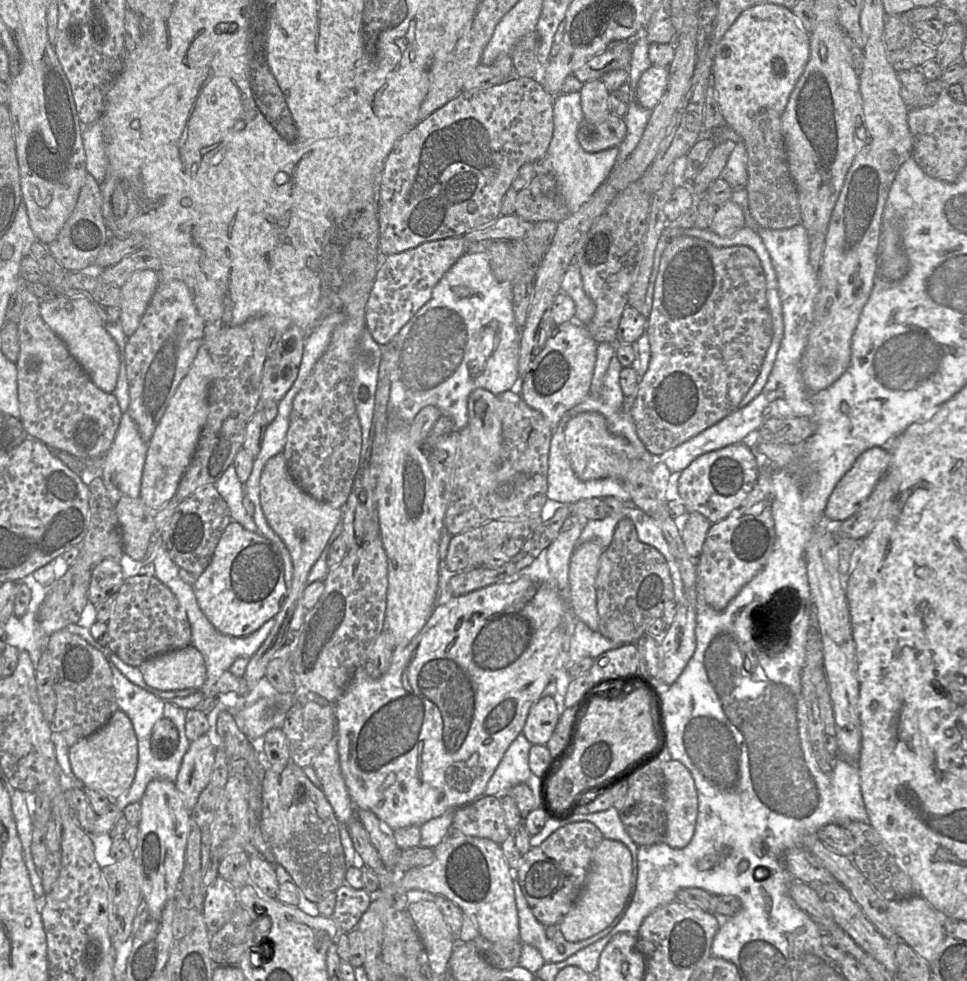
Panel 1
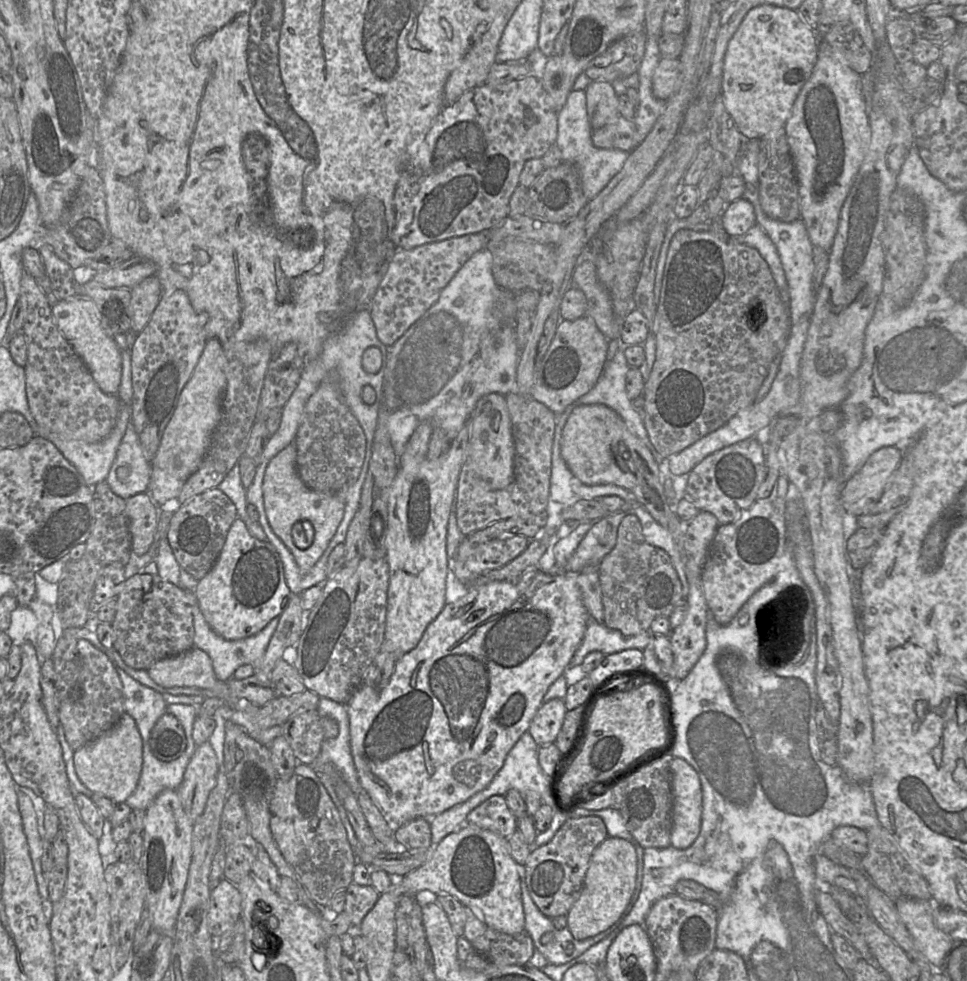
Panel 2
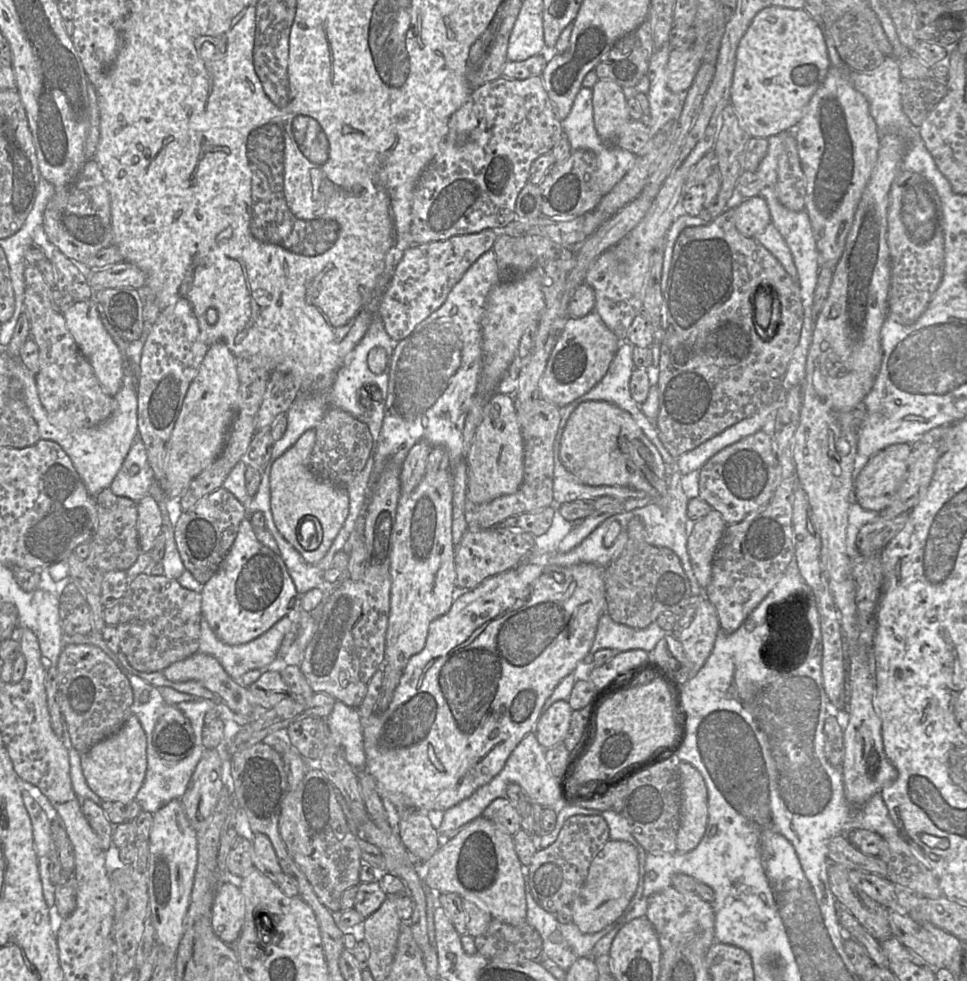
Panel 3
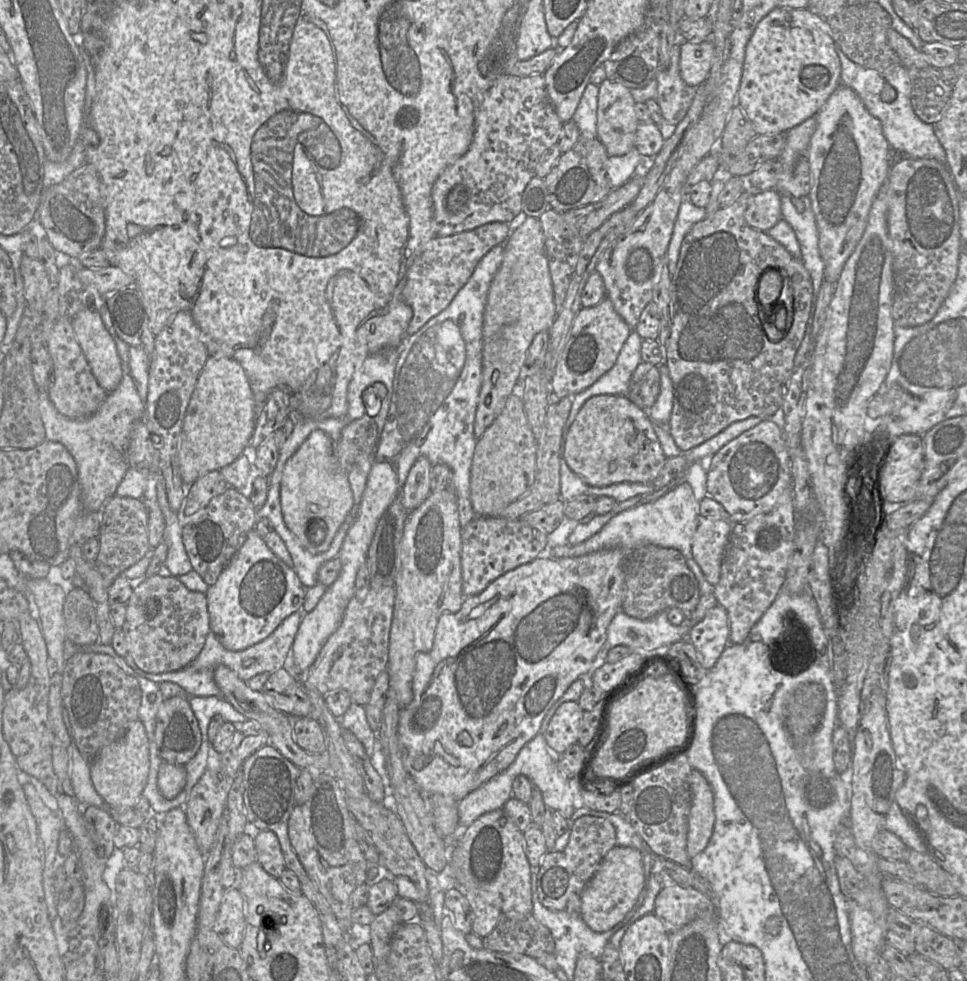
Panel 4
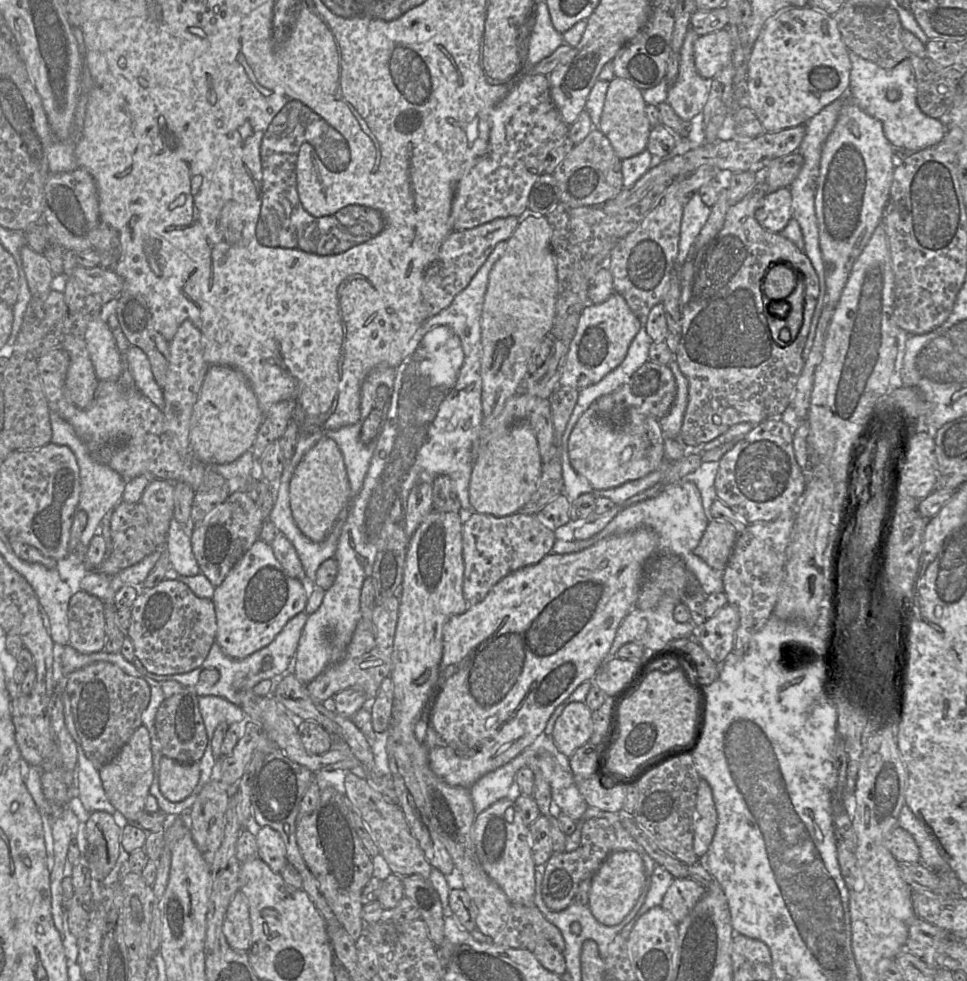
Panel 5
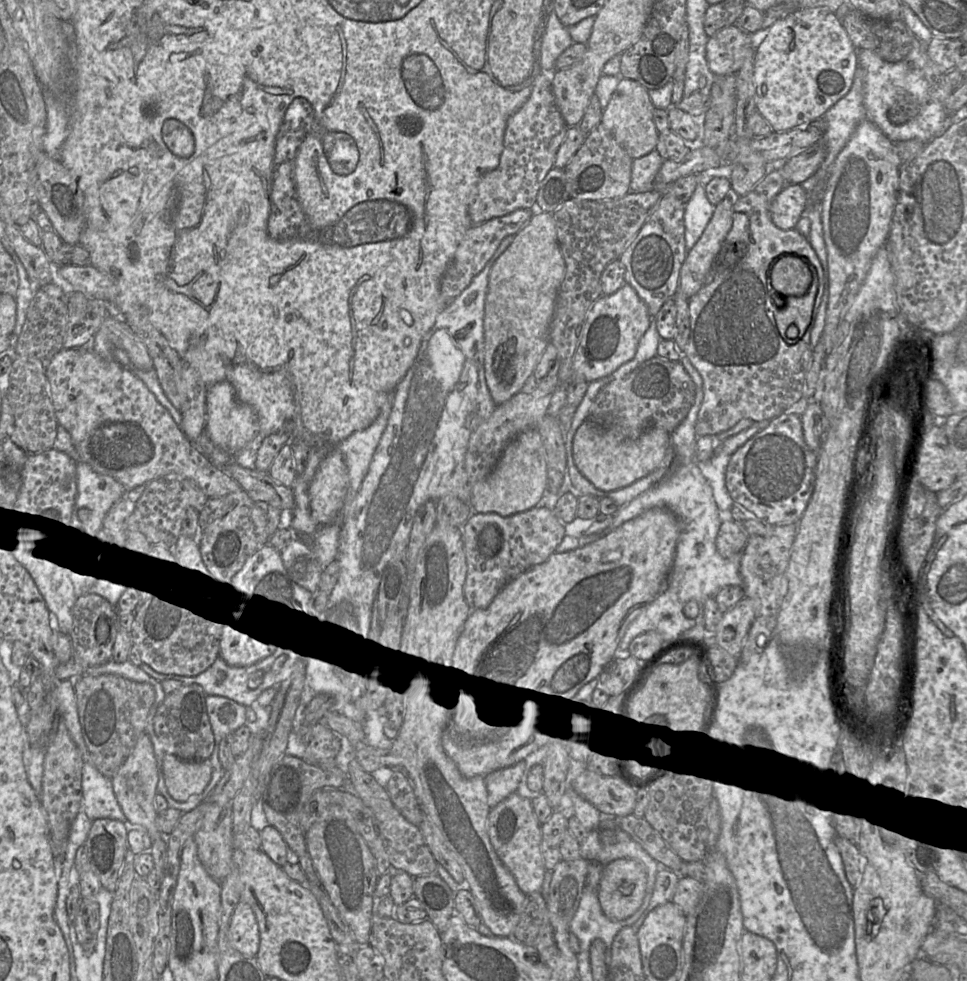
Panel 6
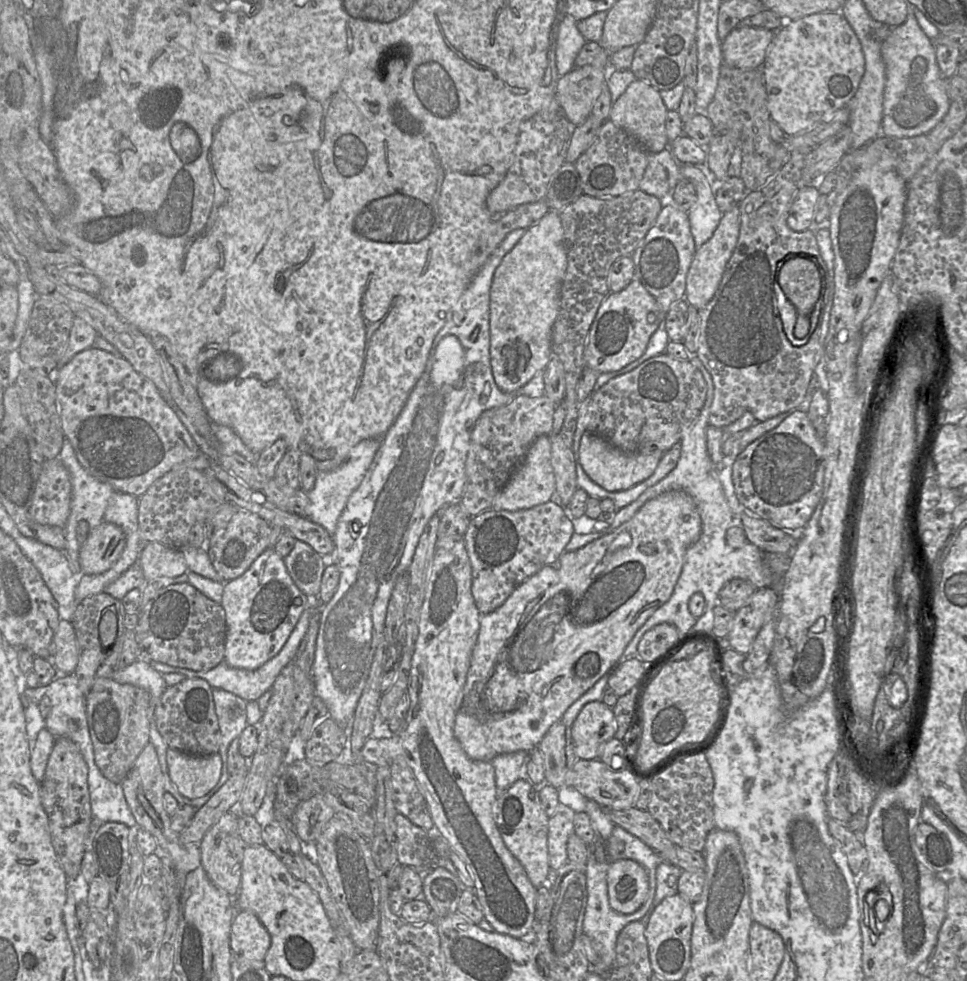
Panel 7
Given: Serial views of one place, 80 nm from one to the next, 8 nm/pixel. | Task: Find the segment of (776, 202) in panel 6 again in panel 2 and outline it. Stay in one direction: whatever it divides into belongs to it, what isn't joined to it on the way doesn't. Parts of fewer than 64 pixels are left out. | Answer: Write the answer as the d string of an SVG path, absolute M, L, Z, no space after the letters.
M745 198L727 204L719 217L724 230L730 236L739 236L756 225L754 206Z

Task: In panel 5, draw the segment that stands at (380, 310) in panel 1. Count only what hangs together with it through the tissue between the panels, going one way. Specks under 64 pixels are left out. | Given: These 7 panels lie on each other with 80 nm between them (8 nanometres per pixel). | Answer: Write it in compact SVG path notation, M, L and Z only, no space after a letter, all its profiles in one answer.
M515 216L497 218L475 228L452 231L443 241L436 258L424 271L421 288L422 301L431 318L446 309L455 296L464 290L495 246L507 241L519 225Z

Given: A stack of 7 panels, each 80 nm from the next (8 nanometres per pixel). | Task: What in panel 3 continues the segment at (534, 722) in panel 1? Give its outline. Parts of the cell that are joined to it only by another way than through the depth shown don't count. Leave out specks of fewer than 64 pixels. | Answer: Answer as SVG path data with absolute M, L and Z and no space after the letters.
M559 700L541 713L533 733L544 748L549 749L563 743L569 730L572 712L568 701Z

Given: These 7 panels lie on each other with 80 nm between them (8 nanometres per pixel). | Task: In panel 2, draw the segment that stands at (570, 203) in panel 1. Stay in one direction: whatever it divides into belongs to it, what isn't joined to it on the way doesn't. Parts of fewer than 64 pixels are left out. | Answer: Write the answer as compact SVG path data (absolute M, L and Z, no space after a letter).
M580 74L569 93L562 109L557 112L558 133L555 141L562 152L563 162L575 166L578 171L584 196L588 201L596 197L622 169L629 152L615 148L598 148L594 146L591 138L592 130L586 104L585 89L592 80L585 74Z

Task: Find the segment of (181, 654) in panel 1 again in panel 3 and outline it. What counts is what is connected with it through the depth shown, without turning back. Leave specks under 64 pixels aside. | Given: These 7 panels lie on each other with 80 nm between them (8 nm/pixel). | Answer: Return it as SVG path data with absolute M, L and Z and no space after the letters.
M196 652L184 660L171 664L162 673L172 682L201 682L239 715L255 716L267 710L256 704L248 688L231 678L219 661L211 655Z

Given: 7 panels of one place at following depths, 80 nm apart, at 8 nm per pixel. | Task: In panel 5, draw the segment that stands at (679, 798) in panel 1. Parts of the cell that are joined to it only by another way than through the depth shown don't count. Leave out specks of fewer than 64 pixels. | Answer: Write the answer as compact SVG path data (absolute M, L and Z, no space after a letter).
M701 779L697 791L693 849L698 858L704 856L717 826L717 812L709 784Z

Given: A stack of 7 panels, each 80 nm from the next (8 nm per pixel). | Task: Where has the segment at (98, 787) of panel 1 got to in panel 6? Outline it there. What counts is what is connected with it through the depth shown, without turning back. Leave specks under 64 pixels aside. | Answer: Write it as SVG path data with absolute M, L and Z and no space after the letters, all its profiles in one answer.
M143 733L130 755L111 778L111 782L117 801L126 816L126 822L132 825L131 827L144 828L153 838L166 837L156 827L158 812L154 808L153 801L157 795L158 780L159 775L153 745L148 734Z

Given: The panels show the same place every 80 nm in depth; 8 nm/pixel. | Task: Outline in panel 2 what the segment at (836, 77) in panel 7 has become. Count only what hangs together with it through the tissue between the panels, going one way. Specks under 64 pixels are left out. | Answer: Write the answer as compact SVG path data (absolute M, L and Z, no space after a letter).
M763 4L750 9L737 31L730 39L724 57L723 79L721 87L721 98L723 104L733 118L738 130L748 139L759 139L773 129L784 127L786 121L792 114L793 104L806 81L809 79L815 66L818 56L819 36L811 29L802 19L797 10L788 9L787 7L779 7L770 4Z

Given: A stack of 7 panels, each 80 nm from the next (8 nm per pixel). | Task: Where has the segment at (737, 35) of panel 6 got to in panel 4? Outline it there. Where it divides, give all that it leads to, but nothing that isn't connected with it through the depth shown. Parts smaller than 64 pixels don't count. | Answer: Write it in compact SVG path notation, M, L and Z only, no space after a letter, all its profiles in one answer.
M709 39L698 43L683 43L680 53L680 75L685 83L690 86L703 84L710 74L714 55L714 45Z

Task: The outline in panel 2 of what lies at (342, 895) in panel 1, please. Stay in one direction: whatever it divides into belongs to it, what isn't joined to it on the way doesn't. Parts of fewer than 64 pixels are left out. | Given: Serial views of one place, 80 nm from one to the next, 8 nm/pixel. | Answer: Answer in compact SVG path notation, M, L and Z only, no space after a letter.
M351 883L345 890L345 912L351 926L359 926L366 914L377 902L380 893L372 886L360 886Z

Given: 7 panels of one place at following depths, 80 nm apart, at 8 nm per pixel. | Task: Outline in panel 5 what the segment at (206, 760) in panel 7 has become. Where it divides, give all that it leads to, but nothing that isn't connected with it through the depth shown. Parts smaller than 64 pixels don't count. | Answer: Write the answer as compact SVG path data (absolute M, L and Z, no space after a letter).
M163 756L160 761L159 787L165 798L180 802L189 797L200 778L199 763L183 764Z

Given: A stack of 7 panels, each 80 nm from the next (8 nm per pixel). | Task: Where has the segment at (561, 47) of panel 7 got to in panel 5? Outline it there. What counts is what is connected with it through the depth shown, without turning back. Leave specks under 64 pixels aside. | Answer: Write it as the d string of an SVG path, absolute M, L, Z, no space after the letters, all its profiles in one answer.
M542 3L537 8L529 60L532 65L551 55L559 46L564 44L563 34L558 32L551 21L548 6Z

